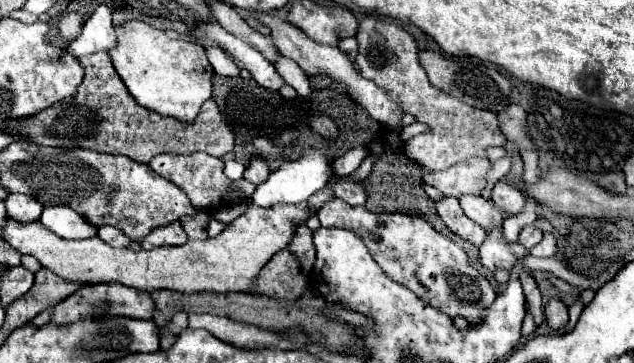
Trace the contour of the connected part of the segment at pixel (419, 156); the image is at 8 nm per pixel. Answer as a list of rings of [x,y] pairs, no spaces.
[[[367,17],[359,25],[357,41],[359,53],[355,63],[359,67],[359,73],[365,79],[373,81],[379,89],[383,89],[403,113],[411,113],[417,121],[429,127],[429,131],[405,143],[405,153],[409,159],[417,161],[427,169],[441,171],[469,157],[487,157],[487,147],[505,145],[507,139],[499,127],[495,113],[473,109],[429,83],[427,73],[419,63],[417,41],[399,23]]]

